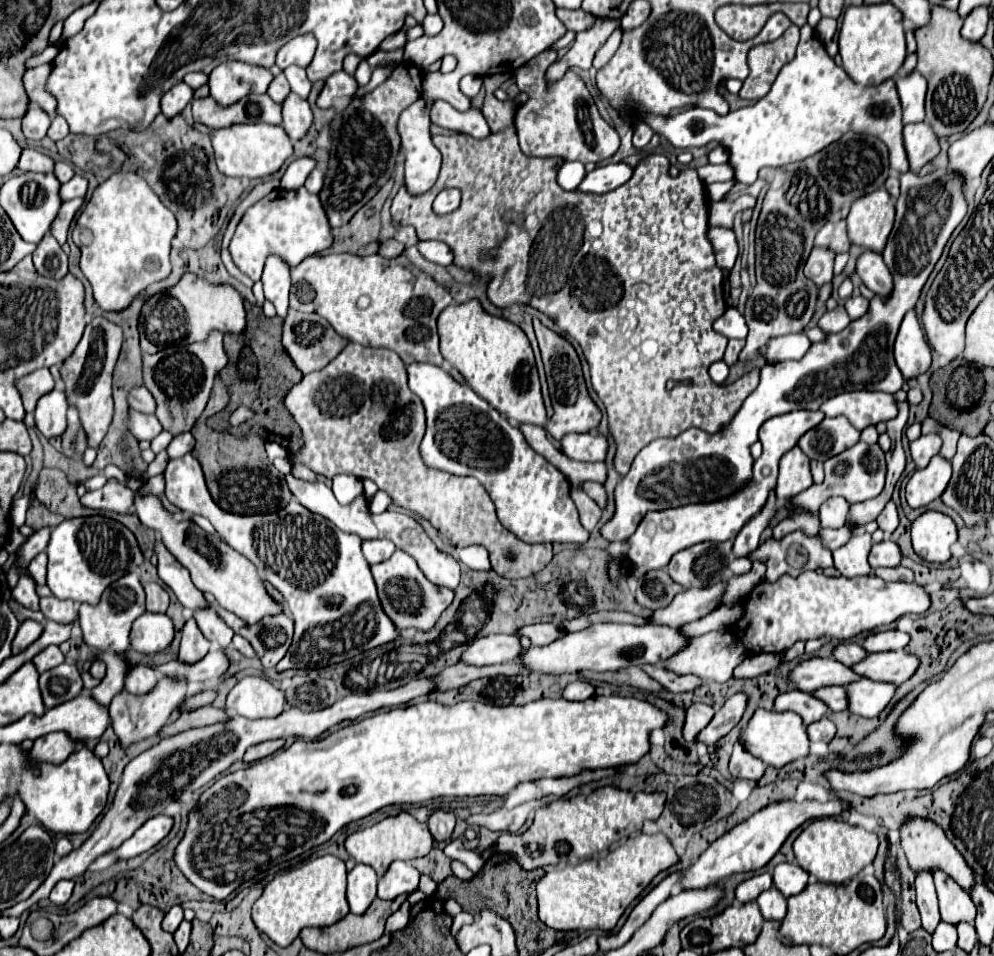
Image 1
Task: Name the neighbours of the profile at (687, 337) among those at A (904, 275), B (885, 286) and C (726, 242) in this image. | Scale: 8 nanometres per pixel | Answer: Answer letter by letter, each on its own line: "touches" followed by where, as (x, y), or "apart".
A: touches (686, 429)
B: apart
C: touches (713, 250)

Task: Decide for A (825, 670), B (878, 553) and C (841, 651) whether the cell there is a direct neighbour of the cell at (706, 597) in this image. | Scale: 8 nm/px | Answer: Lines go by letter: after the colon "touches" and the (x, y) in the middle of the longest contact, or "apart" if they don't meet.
A: apart
B: apart
C: apart

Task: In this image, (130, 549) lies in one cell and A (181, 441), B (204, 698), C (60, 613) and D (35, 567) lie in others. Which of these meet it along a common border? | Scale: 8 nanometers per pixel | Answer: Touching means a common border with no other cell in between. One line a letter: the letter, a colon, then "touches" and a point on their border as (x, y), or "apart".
A: apart
B: apart
C: touches (65, 599)
D: touches (46, 567)

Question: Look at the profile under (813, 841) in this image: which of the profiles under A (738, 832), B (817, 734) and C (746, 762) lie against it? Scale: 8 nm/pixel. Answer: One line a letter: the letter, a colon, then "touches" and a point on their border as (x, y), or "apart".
A: touches (823, 817)
B: apart
C: apart

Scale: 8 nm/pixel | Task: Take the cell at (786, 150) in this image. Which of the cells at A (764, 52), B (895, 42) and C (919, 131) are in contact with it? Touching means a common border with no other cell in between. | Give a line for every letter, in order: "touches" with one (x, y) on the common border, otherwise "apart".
A: touches (781, 66)
B: touches (863, 85)
C: touches (904, 149)

